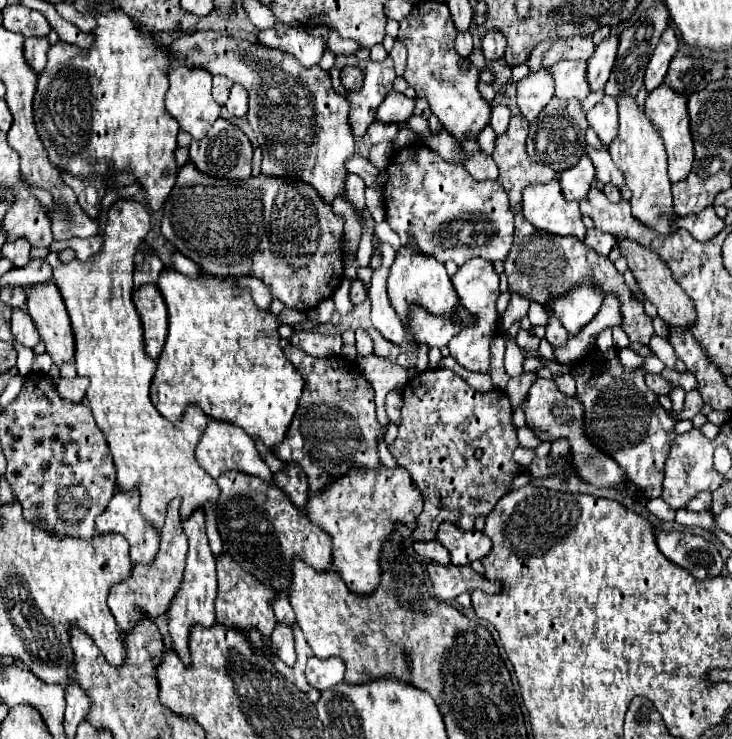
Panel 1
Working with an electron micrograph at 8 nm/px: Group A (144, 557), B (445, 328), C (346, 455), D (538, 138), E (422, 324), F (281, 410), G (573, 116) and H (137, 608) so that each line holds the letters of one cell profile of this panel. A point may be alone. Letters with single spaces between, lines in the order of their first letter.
A
B E
C
D G
F
H

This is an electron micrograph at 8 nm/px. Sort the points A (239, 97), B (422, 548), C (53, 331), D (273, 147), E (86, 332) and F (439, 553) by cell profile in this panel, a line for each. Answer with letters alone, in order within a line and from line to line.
A
B F
C
D
E

